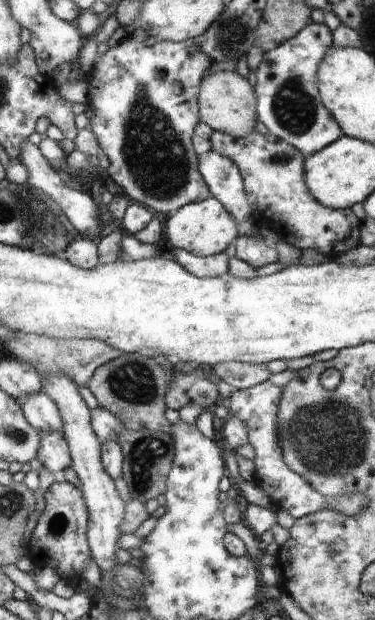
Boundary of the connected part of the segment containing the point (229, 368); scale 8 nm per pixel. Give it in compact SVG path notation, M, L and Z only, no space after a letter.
M236 361L220 363L213 368L214 374L217 374L229 386L233 386L235 390L249 389L262 384L272 375L265 365L237 363Z

